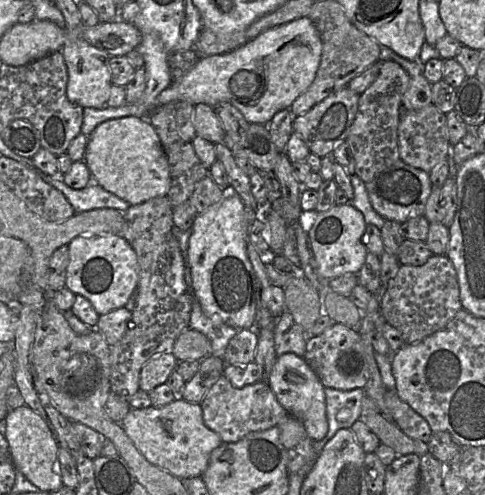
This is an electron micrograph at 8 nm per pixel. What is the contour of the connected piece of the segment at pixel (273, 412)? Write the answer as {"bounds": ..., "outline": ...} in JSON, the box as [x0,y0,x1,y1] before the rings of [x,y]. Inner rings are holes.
{"bounds":[199,375,289,443],"outline":[[[224,375],[209,389],[199,404],[204,424],[216,432],[223,442],[227,443],[237,442],[249,433],[278,426],[289,414],[278,402],[267,381],[260,380],[236,388]]]}

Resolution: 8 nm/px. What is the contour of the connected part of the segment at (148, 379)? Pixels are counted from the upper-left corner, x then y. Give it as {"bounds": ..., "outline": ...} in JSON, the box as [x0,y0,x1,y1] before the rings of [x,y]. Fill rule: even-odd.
{"bounds":[139,352,178,393],"outline":[[[171,352],[150,358],[141,368],[139,389],[149,393],[160,384],[166,383],[170,374],[176,370],[178,362]]]}

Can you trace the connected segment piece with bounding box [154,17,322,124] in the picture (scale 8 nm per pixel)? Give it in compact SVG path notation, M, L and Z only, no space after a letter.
M302 17L268 29L246 44L225 54L200 56L196 64L181 78L172 81L157 97L154 108L168 103L188 102L216 108L222 103L235 107L250 124L268 124L274 115L290 109L294 100L304 93L315 79L322 55L322 41L309 17Z

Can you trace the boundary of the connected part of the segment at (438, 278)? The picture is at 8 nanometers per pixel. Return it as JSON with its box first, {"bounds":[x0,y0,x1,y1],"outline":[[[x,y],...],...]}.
{"bounds":[379,256,462,344],"outline":[[[431,256],[421,266],[401,265],[379,296],[383,320],[399,330],[406,344],[413,344],[444,329],[462,309],[457,272],[446,256]]]}

